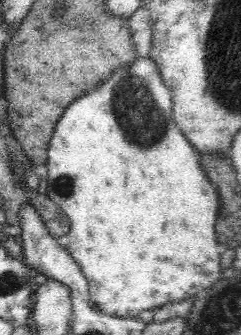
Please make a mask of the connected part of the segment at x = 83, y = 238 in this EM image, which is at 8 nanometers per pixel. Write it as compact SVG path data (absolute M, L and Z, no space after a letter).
M140 57L130 68L116 70L116 74L110 76L94 92L74 100L66 108L66 112L62 112L48 144L48 160L45 167L48 173L46 195L64 214L67 214L70 221L70 230L64 236L68 244L63 246L86 277L92 304L110 316L137 318L144 310L159 309L168 302L180 302L184 298L197 296L197 293L209 289L224 275L220 270L222 248L217 242L215 233L215 222L219 214L219 196L199 164L199 153L189 140L186 140L175 123L172 106L172 91L163 83L158 67L152 59Z

